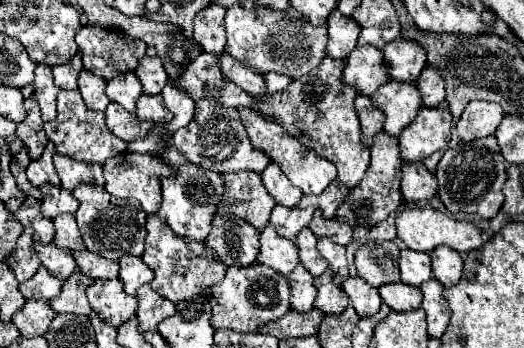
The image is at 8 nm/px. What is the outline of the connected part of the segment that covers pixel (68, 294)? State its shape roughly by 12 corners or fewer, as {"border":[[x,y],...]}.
{"border":[[73,272],[49,304],[61,314],[89,314],[87,288],[95,280]]}

